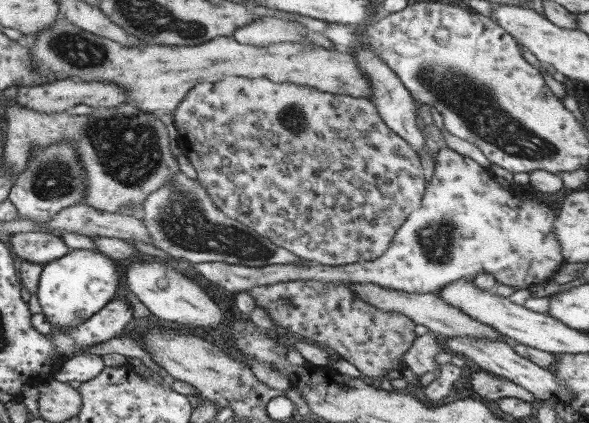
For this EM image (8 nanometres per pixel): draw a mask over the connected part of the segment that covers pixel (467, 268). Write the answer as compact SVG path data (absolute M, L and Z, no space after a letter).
M440 146L434 156L434 170L431 180L424 186L420 207L411 212L397 228L395 235L381 256L373 260L359 261L353 264L327 266L310 264L295 266L293 264L267 265L248 267L247 265L227 264L224 262L191 263L197 275L211 284L215 284L233 294L250 291L257 286L276 284L285 280L316 280L318 282L345 281L370 283L376 286L412 294L437 293L446 288L453 280L472 280L475 274L487 272L495 279L496 285L508 286L517 290L529 289L533 284L545 282L552 278L564 262L559 243L554 234L554 221L557 209L545 202L541 196L522 196L516 187L504 188L495 181L494 175L481 168L471 158L461 156L447 146Z

